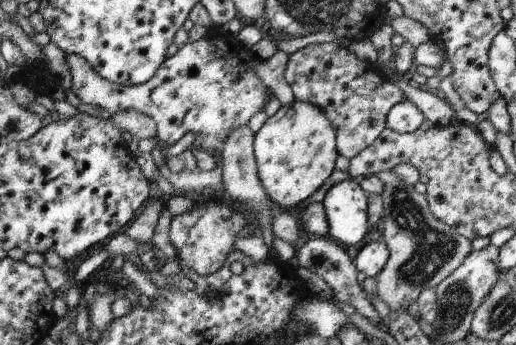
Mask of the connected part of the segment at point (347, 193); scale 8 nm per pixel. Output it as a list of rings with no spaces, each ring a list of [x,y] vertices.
[[[349,178],[333,184],[322,201],[329,223],[329,236],[353,250],[370,226],[367,226],[367,196],[364,187]]]

